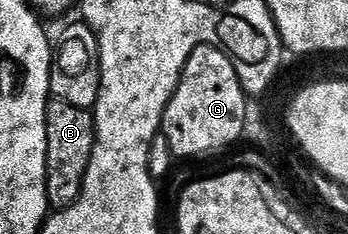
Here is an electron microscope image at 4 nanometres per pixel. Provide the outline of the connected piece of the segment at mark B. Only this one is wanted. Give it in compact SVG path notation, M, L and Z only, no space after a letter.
M59 99L47 109L47 195L53 210L71 209L84 188L84 176L96 146L96 119L89 110L79 109Z

